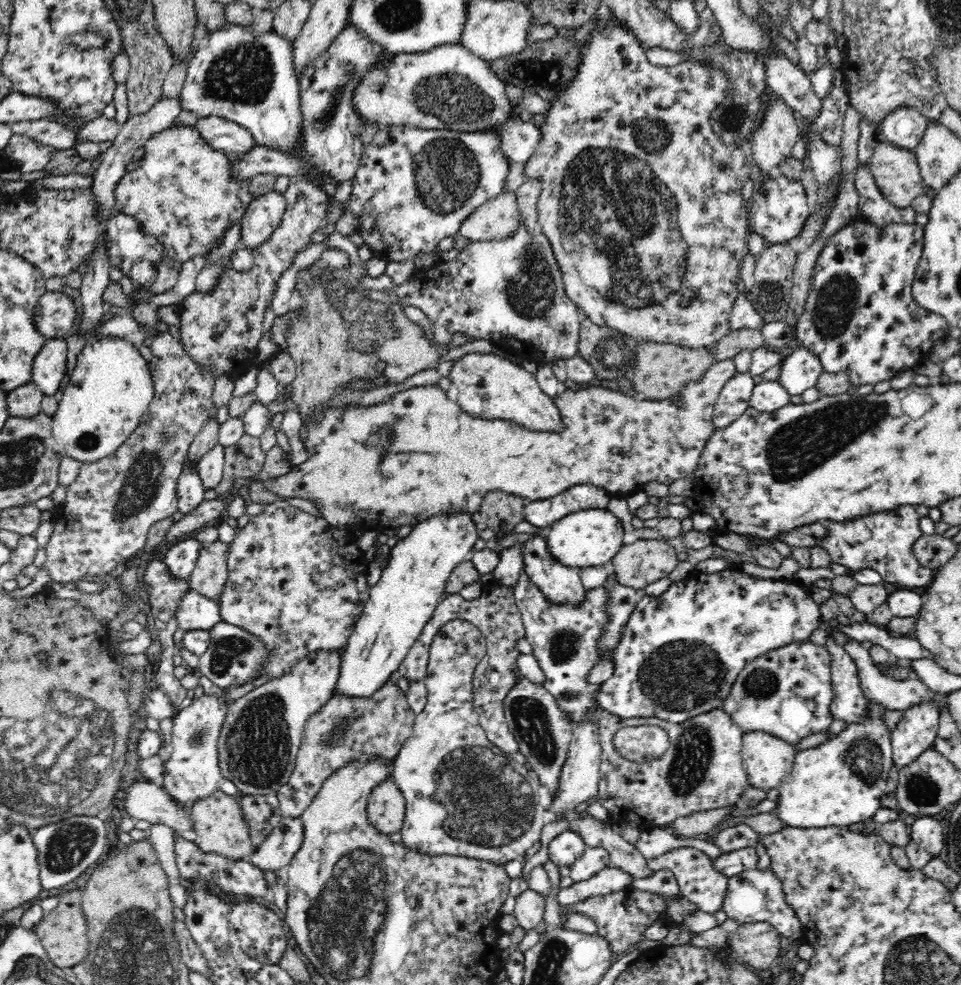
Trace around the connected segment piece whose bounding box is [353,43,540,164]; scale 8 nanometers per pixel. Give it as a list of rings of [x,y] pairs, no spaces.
[[[461,43],[446,44],[416,54],[398,54],[388,67],[374,67],[356,88],[353,103],[364,122],[377,122],[379,129],[391,125],[410,125],[425,130],[447,129],[460,132],[492,131],[502,133],[502,155],[508,163],[525,163],[534,154],[540,142],[540,130],[532,121],[524,122],[514,110],[506,95],[506,85],[496,77],[488,62],[472,54]]]

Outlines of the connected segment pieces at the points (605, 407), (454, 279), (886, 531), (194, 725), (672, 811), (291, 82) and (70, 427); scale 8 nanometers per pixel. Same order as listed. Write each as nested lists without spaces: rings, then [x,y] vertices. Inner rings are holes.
[[[734,357],[726,360],[716,361],[704,373],[704,376],[699,381],[688,381],[681,391],[673,397],[668,397],[666,400],[648,400],[643,397],[624,396],[620,391],[614,391],[603,387],[589,387],[588,389],[570,390],[566,389],[560,396],[556,395],[553,401],[557,408],[560,409],[561,419],[566,424],[566,430],[556,434],[556,432],[530,432],[526,428],[506,420],[484,420],[480,417],[472,417],[468,413],[460,409],[460,405],[453,399],[452,392],[444,392],[438,389],[438,386],[424,386],[403,390],[401,393],[393,397],[389,397],[388,402],[382,402],[378,405],[358,407],[354,409],[346,407],[334,407],[328,409],[315,423],[303,426],[300,431],[301,439],[305,448],[313,448],[313,454],[308,457],[308,460],[300,466],[292,467],[291,471],[284,476],[279,476],[275,479],[269,479],[266,483],[268,490],[271,490],[278,496],[296,496],[296,498],[306,498],[312,500],[319,511],[323,514],[332,527],[345,528],[346,526],[355,524],[366,529],[372,524],[384,524],[384,526],[398,526],[414,527],[416,524],[434,516],[438,512],[460,512],[465,510],[469,514],[477,514],[480,510],[480,505],[484,500],[484,496],[492,490],[500,490],[508,494],[516,494],[521,498],[528,500],[544,500],[544,498],[552,498],[564,490],[568,490],[574,484],[592,484],[594,486],[603,488],[613,496],[626,497],[632,492],[638,492],[642,488],[642,484],[646,482],[662,482],[662,484],[672,484],[674,480],[693,478],[694,471],[698,466],[698,459],[708,442],[708,439],[713,435],[714,425],[712,425],[712,418],[714,416],[714,406],[720,391],[724,385],[735,374],[736,366],[734,365]]]
[[[520,222],[517,231],[502,240],[471,241],[452,261],[435,268],[417,269],[412,278],[400,286],[394,285],[384,273],[378,278],[358,275],[362,287],[385,295],[392,292],[403,307],[419,308],[432,321],[432,334],[438,346],[448,346],[454,334],[463,334],[467,342],[476,339],[495,341],[503,346],[516,346],[514,342],[542,352],[544,358],[570,358],[577,355],[582,312],[566,295],[562,271],[554,259],[554,251],[546,236],[530,235]]]
[[[902,504],[886,512],[870,512],[858,518],[846,518],[844,522],[828,520],[824,523],[826,533],[818,546],[824,548],[831,560],[851,572],[870,568],[878,572],[890,584],[902,584],[909,589],[927,587],[932,582],[934,572],[917,564],[912,546],[918,542],[922,532],[918,527],[920,515],[915,505]]]
[[[203,695],[199,699],[194,698],[192,705],[178,711],[173,720],[173,749],[170,759],[165,764],[165,773],[161,781],[163,788],[174,801],[187,809],[192,802],[206,798],[216,791],[216,784],[223,776],[218,765],[217,740],[226,710],[226,704],[222,699]]]
[[[720,707],[680,724],[656,717],[622,718],[606,712],[598,721],[601,760],[596,799],[610,812],[614,823],[635,822],[641,828],[662,826],[678,816],[736,805],[740,794],[751,787],[741,755],[742,729]],[[642,725],[662,727],[669,734],[670,744],[661,757],[640,764],[622,757],[614,749],[612,736],[620,728]]]
[[[222,24],[214,30],[207,32],[208,44],[202,49],[191,56],[187,61],[187,79],[184,82],[180,99],[182,107],[188,111],[194,112],[201,119],[207,118],[208,116],[218,116],[228,121],[240,124],[240,127],[248,129],[248,132],[252,133],[253,139],[256,141],[258,147],[260,146],[271,146],[276,150],[283,150],[284,152],[292,152],[296,146],[298,146],[298,136],[300,136],[300,130],[302,125],[302,114],[300,109],[300,86],[299,86],[299,72],[294,67],[294,40],[286,40],[283,36],[280,36],[273,28],[267,30],[257,36],[254,35],[252,30],[252,24],[240,25],[240,24]]]
[[[118,337],[91,339],[89,344],[83,348],[77,356],[76,367],[66,388],[58,396],[58,408],[51,415],[54,438],[67,456],[82,463],[89,463],[111,455],[124,444],[130,434],[138,428],[142,415],[148,410],[154,398],[154,383],[152,383],[148,364],[136,346]]]

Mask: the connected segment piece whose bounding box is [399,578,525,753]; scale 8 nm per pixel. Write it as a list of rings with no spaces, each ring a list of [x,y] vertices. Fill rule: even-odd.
[[[497,579],[482,583],[482,594],[476,600],[463,600],[459,594],[448,595],[434,611],[432,618],[424,625],[416,642],[410,646],[408,654],[399,667],[400,675],[407,680],[421,680],[426,677],[426,664],[429,661],[429,646],[438,631],[451,620],[466,620],[477,626],[484,634],[488,643],[488,652],[478,664],[473,676],[473,695],[475,711],[478,713],[480,727],[484,729],[486,737],[500,750],[508,753],[517,751],[516,739],[506,725],[503,702],[506,695],[519,681],[521,675],[518,670],[518,656],[520,651],[516,642],[525,638],[525,626],[521,619],[521,612],[513,596],[513,588],[502,584]]]

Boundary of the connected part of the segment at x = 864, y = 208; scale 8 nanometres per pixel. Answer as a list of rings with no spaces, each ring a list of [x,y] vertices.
[[[859,165],[856,171],[856,189],[859,193],[859,218],[878,227],[891,224],[912,224],[917,212],[911,207],[898,208],[888,202],[875,184],[870,166]]]

